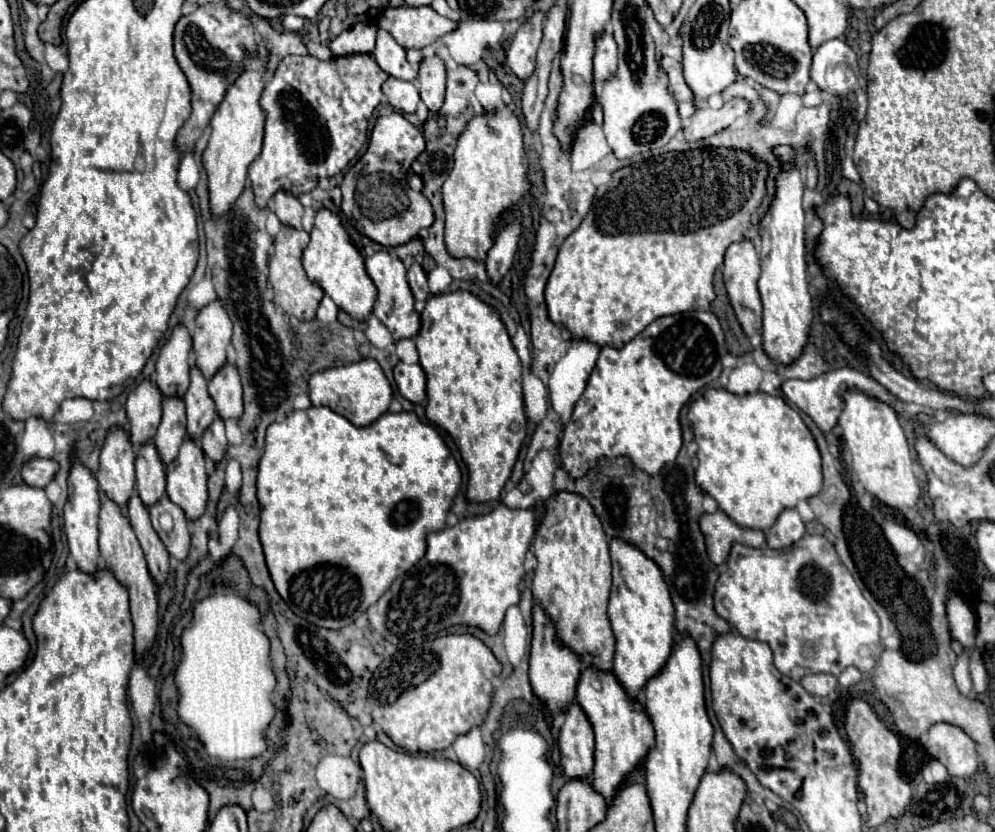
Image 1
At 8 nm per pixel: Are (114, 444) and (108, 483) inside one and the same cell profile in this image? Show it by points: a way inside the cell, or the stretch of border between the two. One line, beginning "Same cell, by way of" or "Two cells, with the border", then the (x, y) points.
Same cell, by way of (111, 464)

